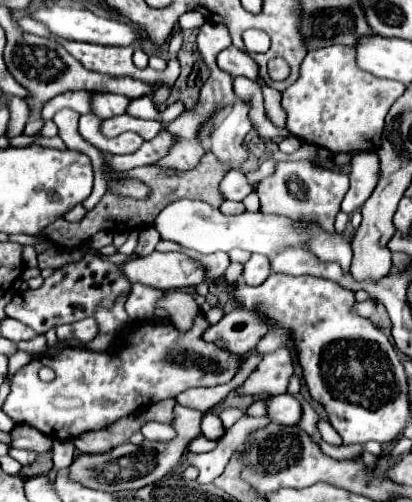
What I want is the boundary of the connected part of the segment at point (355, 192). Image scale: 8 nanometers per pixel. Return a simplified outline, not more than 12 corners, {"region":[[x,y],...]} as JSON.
{"region":[[377,153],[351,159],[351,187],[341,211],[367,201],[379,175]]}

